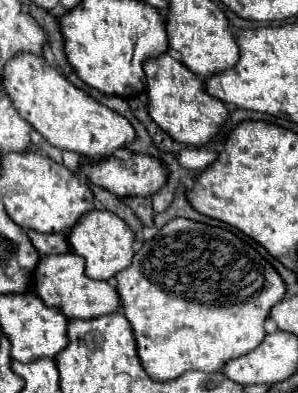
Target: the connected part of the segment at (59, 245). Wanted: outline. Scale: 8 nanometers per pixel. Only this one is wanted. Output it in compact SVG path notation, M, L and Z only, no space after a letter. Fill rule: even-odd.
M29 230L27 234L41 256L67 254L69 252L69 244L67 244L67 238L63 234L41 234L35 230Z

